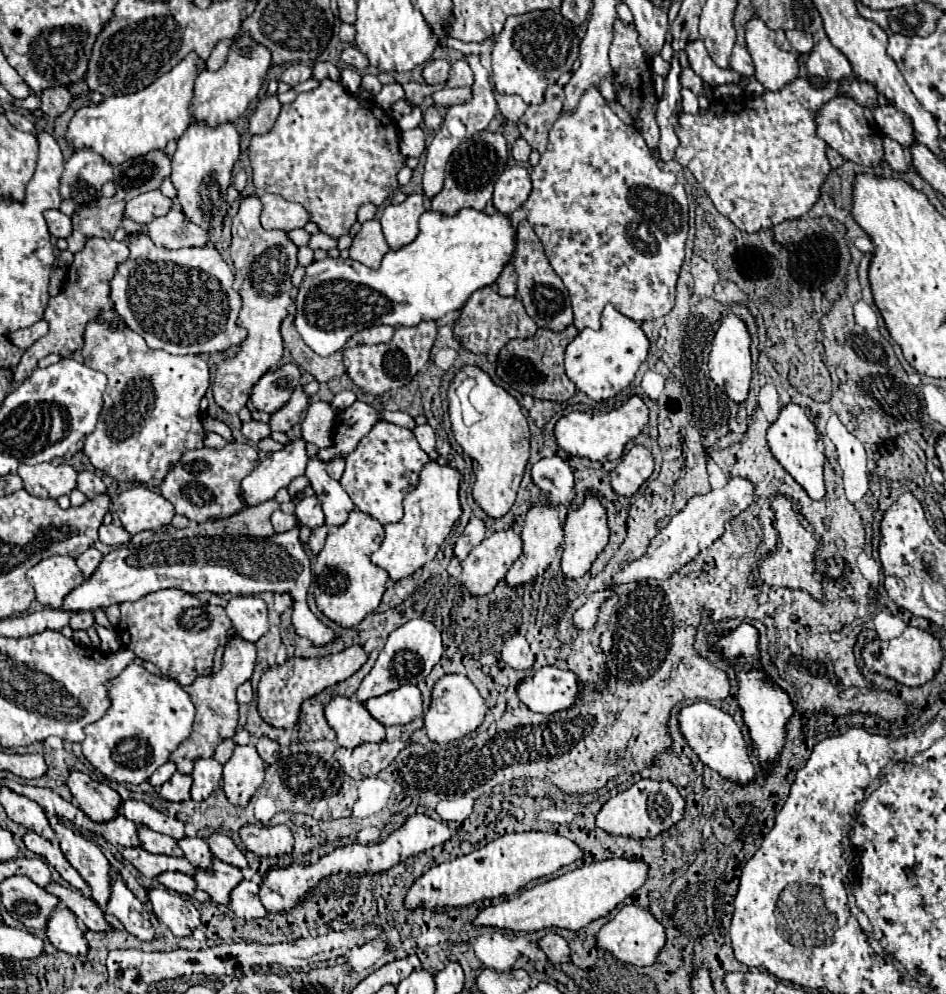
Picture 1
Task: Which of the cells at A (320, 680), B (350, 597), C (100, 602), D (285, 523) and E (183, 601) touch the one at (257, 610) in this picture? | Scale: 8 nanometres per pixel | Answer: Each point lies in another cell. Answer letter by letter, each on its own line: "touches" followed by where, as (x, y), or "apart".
A: apart
B: apart
C: touches (243, 595)
D: apart
E: touches (229, 618)

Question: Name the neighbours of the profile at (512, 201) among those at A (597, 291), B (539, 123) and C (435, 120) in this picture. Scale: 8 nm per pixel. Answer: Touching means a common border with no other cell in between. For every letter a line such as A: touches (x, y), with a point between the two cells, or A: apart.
A: touches (530, 188)
B: apart
C: apart

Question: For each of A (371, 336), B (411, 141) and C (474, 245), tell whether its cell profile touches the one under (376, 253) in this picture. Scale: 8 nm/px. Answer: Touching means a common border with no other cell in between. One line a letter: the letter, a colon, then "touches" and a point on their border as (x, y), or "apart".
A: apart
B: apart
C: touches (369, 266)

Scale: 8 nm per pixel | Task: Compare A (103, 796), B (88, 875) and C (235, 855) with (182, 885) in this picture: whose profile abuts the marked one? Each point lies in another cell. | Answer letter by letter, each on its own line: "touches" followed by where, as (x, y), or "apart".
A: apart
B: apart
C: apart

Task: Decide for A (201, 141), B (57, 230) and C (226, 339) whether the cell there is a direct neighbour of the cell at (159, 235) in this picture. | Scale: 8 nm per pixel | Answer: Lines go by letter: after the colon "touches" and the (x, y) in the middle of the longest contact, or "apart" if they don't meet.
A: touches (193, 222)
B: apart
C: touches (170, 248)

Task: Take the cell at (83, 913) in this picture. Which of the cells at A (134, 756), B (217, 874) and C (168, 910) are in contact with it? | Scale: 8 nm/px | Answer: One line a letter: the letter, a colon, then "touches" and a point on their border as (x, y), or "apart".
A: apart
B: apart
C: apart

